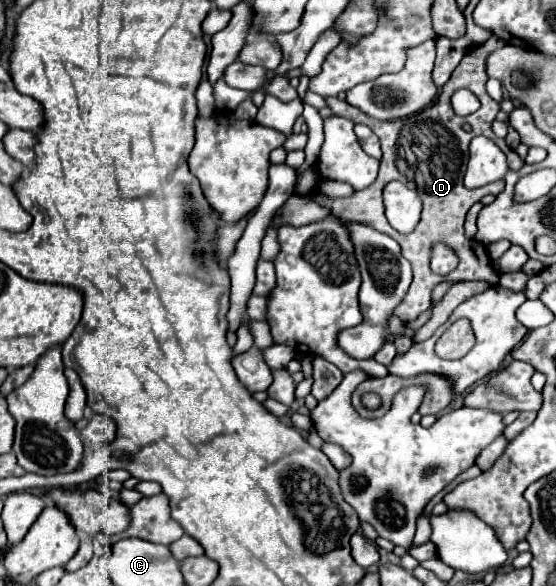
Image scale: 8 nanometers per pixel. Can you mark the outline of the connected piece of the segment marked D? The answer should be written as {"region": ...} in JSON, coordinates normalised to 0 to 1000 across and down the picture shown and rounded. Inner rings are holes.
{"region":[[[885,60],[867,77],[867,84],[862,87],[847,87],[840,94],[840,101],[833,101],[826,108],[826,114],[815,121],[811,135],[797,145],[786,172],[739,196],[739,200],[728,200],[728,203],[710,203],[710,206],[682,206],[682,203],[671,203],[656,193],[649,193],[646,186],[631,183],[624,172],[610,172],[606,166],[588,166],[588,183],[610,196],[610,200],[624,200],[631,203],[635,210],[653,210],[660,217],[667,217],[667,224],[685,237],[685,254],[689,254],[689,271],[685,271],[685,288],[682,288],[682,299],[678,305],[649,323],[649,326],[638,326],[631,336],[603,336],[595,340],[595,360],[606,367],[606,370],[617,370],[617,374],[631,374],[631,377],[649,377],[649,381],[660,381],[674,391],[682,391],[685,398],[696,398],[700,404],[707,404],[710,411],[718,411],[721,418],[721,428],[725,428],[725,439],[739,449],[743,456],[743,483],[728,503],[728,510],[721,514],[721,520],[710,527],[710,538],[721,544],[721,548],[743,548],[750,544],[761,531],[768,531],[775,520],[779,520],[779,493],[797,483],[797,480],[844,480],[844,476],[869,476],[869,480],[879,480],[879,483],[894,483],[897,480],[897,469],[894,462],[887,459],[887,445],[879,442],[876,428],[865,425],[862,418],[862,432],[851,425],[851,415],[854,411],[844,411],[836,404],[836,394],[833,394],[833,377],[836,377],[836,363],[844,360],[844,353],[851,346],[858,346],[865,336],[887,329],[887,333],[897,333],[905,323],[908,323],[908,309],[890,309],[890,312],[879,312],[872,319],[862,319],[862,323],[840,323],[833,316],[833,299],[836,299],[836,282],[840,282],[840,251],[844,251],[844,241],[851,237],[851,230],[872,230],[879,234],[883,241],[890,241],[897,251],[905,251],[905,261],[912,265],[912,278],[915,278],[915,288],[919,292],[930,292],[933,285],[944,282],[944,275],[937,275],[937,268],[912,251],[908,237],[894,237],[883,224],[883,210],[890,206],[890,196],[897,189],[894,183],[894,172],[887,172],[876,155],[872,155],[872,138],[876,138],[876,121],[872,121],[872,97],[878,97],[888,85],[897,82],[897,65],[892,60]],[[829,148],[840,148],[854,159],[854,166],[865,172],[865,183],[862,189],[840,196],[840,200],[826,200],[815,193],[811,186],[811,162],[829,152]],[[829,210],[847,210],[851,224],[847,227],[836,227],[829,220]],[[700,309],[725,309],[732,319],[739,323],[750,323],[757,343],[761,343],[761,360],[757,360],[757,377],[754,384],[746,387],[743,398],[736,401],[721,401],[714,398],[700,377],[692,374],[692,350],[689,350],[689,323]],[[782,415],[797,415],[804,422],[811,422],[818,428],[818,435],[826,439],[826,452],[818,462],[811,462],[808,469],[793,473],[793,469],[782,469],[772,456],[772,432],[779,425]]]}

